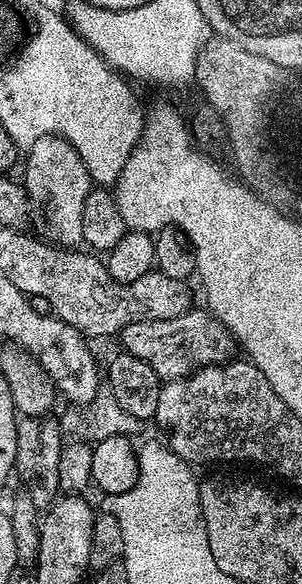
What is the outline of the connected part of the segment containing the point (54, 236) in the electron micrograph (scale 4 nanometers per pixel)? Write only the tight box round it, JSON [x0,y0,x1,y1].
[24,134,92,248]

